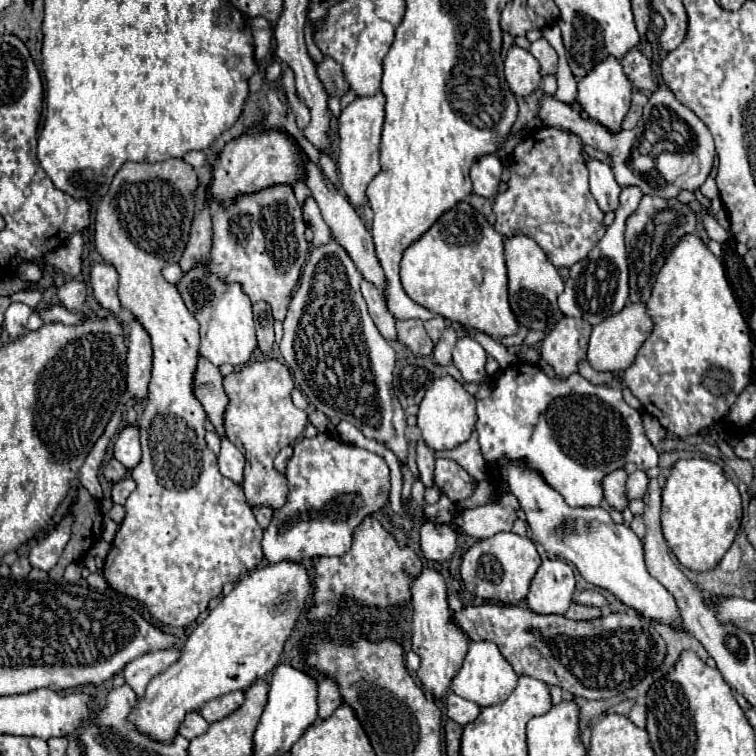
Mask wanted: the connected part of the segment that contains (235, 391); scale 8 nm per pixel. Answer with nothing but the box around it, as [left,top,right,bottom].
[224,358,308,508]

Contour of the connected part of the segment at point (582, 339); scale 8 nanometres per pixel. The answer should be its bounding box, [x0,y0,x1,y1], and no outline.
[540,316,592,380]

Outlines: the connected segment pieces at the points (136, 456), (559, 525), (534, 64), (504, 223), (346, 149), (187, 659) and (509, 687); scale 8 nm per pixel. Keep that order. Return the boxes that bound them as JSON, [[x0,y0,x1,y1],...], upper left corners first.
[[114,426,140,470],[498,462,682,630],[504,44,540,96],[494,126,606,268],[338,92,384,208],[130,560,310,742],[452,642,518,708]]

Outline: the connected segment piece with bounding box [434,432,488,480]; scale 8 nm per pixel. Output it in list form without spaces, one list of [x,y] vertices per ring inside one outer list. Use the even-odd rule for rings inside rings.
[[[476,432],[464,444],[460,444],[460,446],[456,446],[452,450],[434,452],[434,456],[436,458],[452,458],[452,460],[456,460],[476,480],[484,480],[488,476],[488,466],[486,466],[482,454],[480,454],[480,446],[478,446]]]

